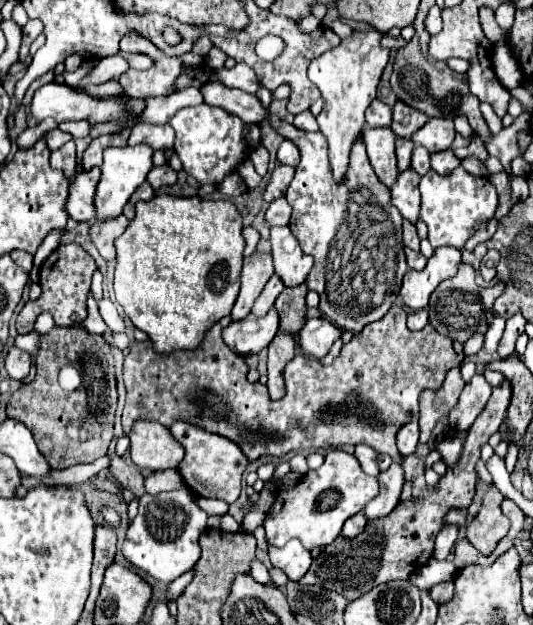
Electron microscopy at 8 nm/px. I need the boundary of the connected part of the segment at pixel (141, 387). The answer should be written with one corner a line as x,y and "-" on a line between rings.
393,305
389,313
363,327
347,345
343,345
339,357
331,365
321,365
317,359
307,355
297,355
285,367
287,395
279,401
267,397
267,387
261,383
247,381
247,363
241,355
233,353
221,339
221,325
213,325
205,333
203,343
197,349
185,349
177,353
155,353
153,343
135,341
129,347
123,363
123,381
127,387
127,401
123,409
123,431
129,433
137,419
153,419
169,427
173,421
191,421
205,427
207,431
219,433
237,441
249,461
261,455
281,457
289,451
299,449
329,449
337,445
371,445
379,453
389,455
395,463
401,463
397,453
395,435
399,427
409,421
419,419
419,395
423,389
441,387
449,369
461,365
461,357
453,351
451,339
439,335
433,325
421,331
409,331
405,325
407,311

